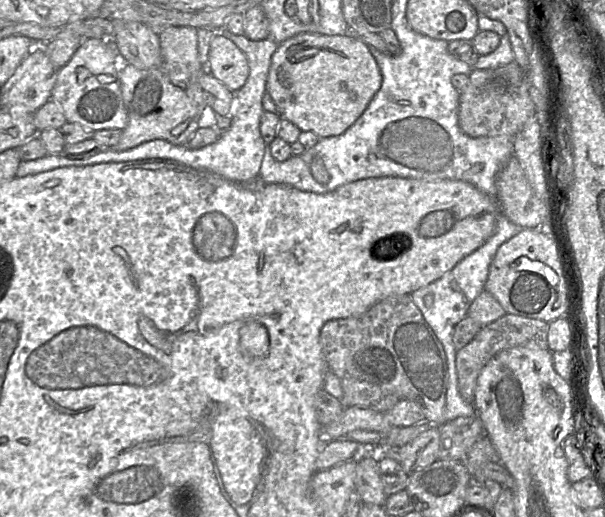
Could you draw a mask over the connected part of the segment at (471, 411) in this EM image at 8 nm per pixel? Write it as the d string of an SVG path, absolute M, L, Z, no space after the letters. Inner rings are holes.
M498 206L496 230L494 234L481 247L463 258L442 277L410 294L413 302L421 311L424 319L443 345L445 351L448 369L448 386L445 404L446 421L451 421L459 417L473 416L476 413L474 403L465 401L459 393L458 374L456 369L457 350L453 343L454 327L460 320L465 318L472 302L484 290L491 261L500 245L515 236L521 230L523 230L523 228L511 222L500 212Z

